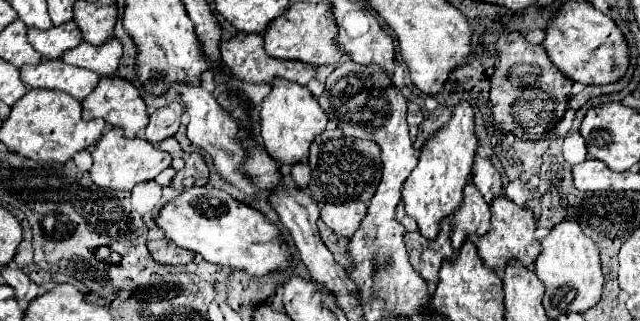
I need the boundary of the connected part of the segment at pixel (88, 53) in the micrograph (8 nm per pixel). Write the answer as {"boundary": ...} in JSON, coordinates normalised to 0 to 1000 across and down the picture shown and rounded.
{"boundary":[[[175,118],[166,137],[159,137],[159,150],[147,150],[128,131],[122,150],[116,150],[116,162],[103,162],[97,187],[103,199],[144,218],[153,237],[178,237],[188,199],[188,174],[191,174],[191,137],[181,118]]]}

